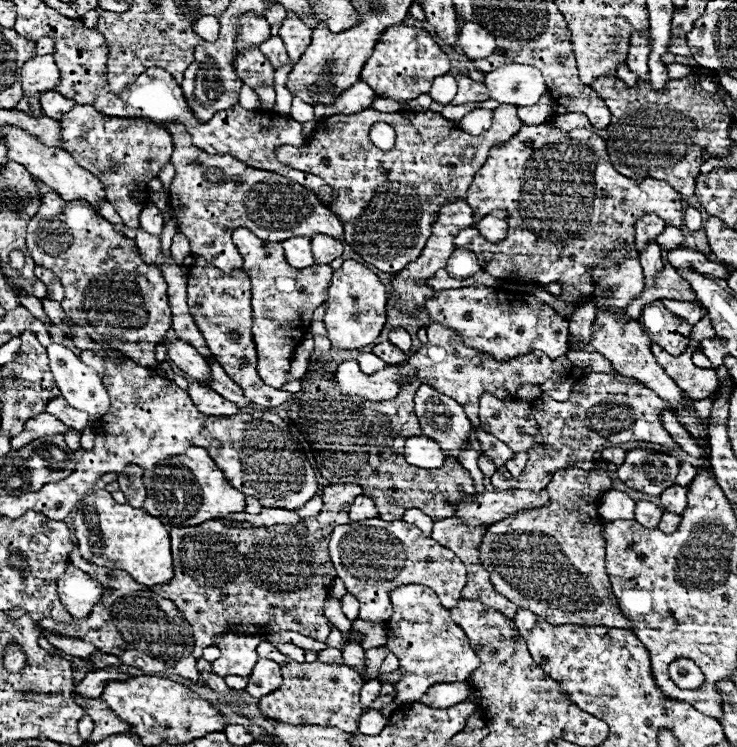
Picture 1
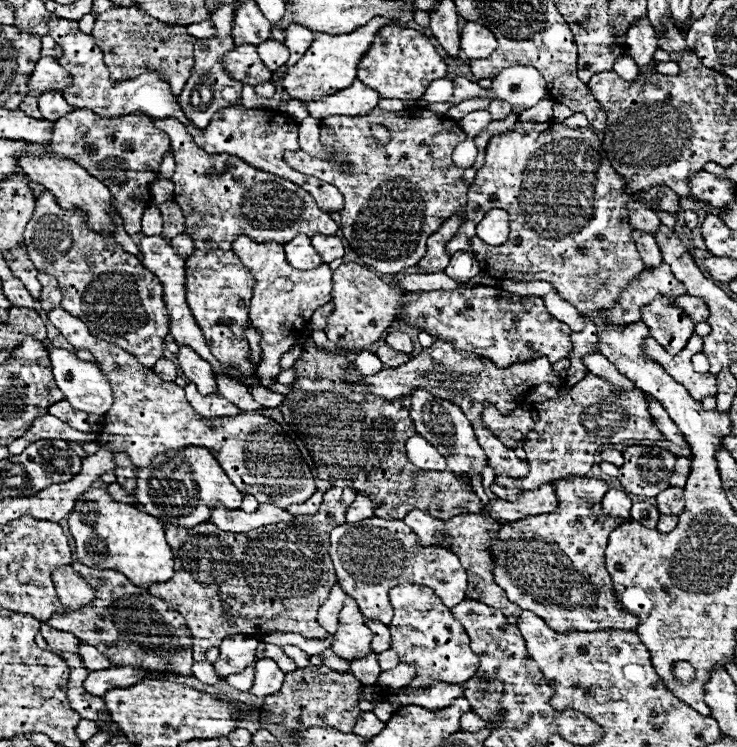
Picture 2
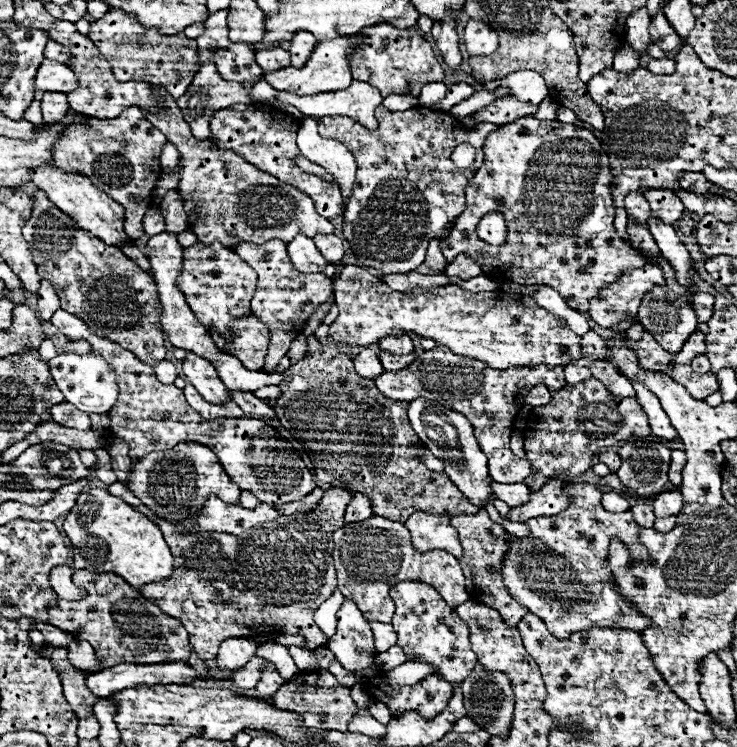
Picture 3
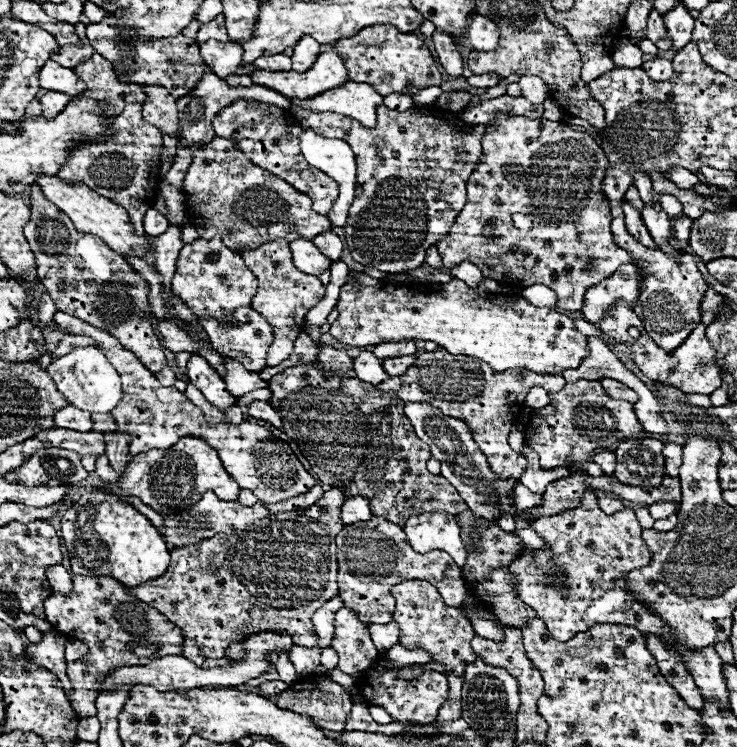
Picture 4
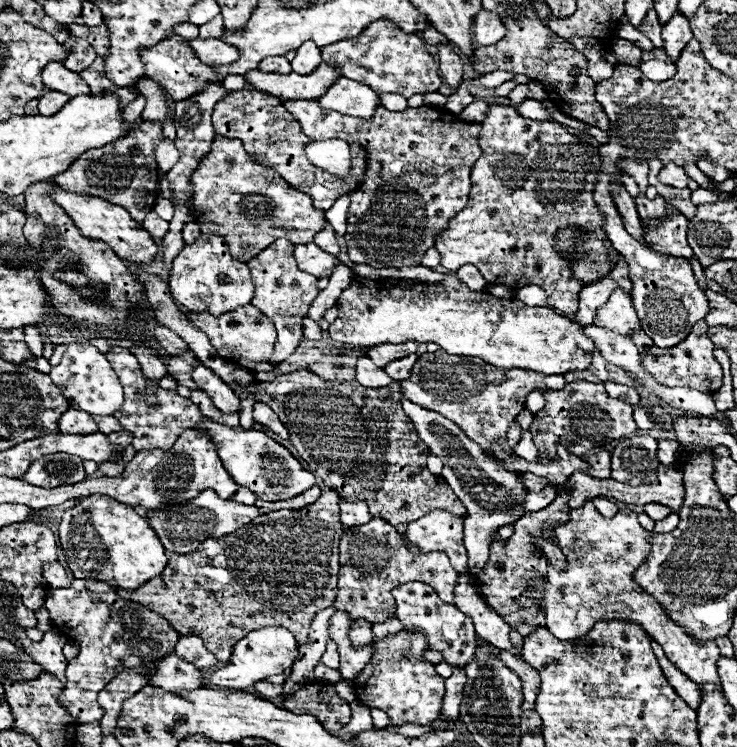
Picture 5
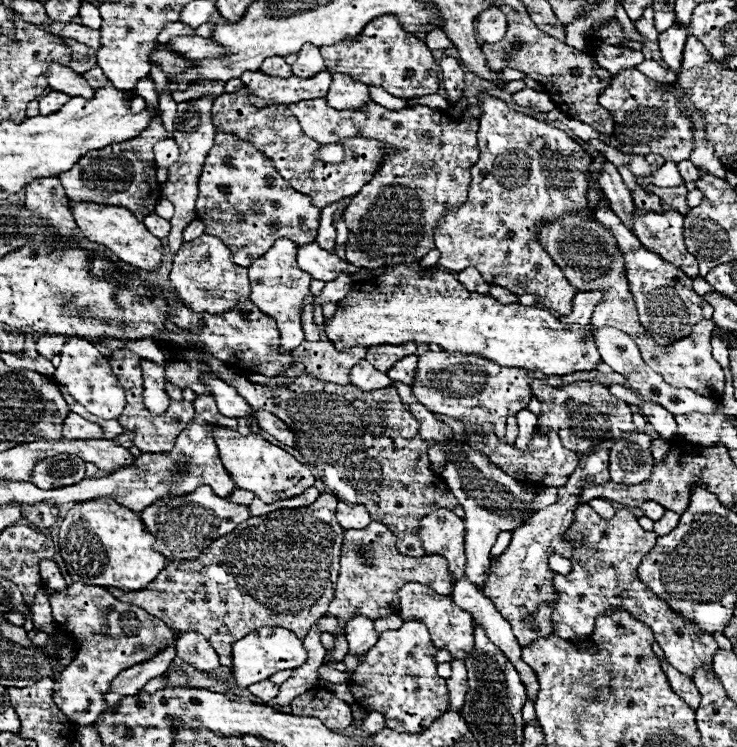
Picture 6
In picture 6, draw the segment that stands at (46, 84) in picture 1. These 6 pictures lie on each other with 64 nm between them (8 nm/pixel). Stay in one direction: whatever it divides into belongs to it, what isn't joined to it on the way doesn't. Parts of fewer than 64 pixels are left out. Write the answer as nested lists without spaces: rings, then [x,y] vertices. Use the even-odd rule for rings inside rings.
[[[54,62],[50,66],[48,84],[52,90],[66,92],[68,96],[86,96],[86,100],[90,100],[90,96],[94,96],[94,88],[90,88],[80,74],[76,74],[74,70],[70,70],[68,66],[62,66],[58,62]]]

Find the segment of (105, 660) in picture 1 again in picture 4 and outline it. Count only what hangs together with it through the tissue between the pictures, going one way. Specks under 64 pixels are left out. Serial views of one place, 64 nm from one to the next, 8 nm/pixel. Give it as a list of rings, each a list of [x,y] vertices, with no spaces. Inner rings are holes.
[[[68,640],[68,644],[66,644],[68,662],[74,662],[74,660],[78,660],[78,656],[84,656],[84,654],[86,654],[86,644],[82,644],[78,640]]]

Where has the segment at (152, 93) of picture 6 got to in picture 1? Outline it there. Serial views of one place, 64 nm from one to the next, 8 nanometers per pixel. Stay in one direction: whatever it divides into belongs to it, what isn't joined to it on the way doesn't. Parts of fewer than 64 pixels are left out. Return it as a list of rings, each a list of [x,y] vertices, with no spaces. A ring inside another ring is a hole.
[[[166,124],[166,130],[174,140],[172,164],[176,168],[176,176],[170,186],[170,206],[180,222],[180,232],[190,238],[192,254],[204,256],[222,272],[232,272],[242,268],[242,256],[238,254],[236,246],[232,246],[230,240],[230,232],[234,232],[234,228],[250,228],[250,232],[254,232],[260,240],[266,242],[282,242],[288,240],[290,236],[300,236],[300,234],[302,236],[326,234],[326,236],[342,238],[344,232],[342,222],[338,220],[338,216],[330,212],[330,208],[318,204],[314,192],[302,188],[300,184],[288,182],[280,174],[250,168],[240,160],[234,160],[234,156],[210,156],[200,148],[194,148],[194,144],[190,144],[190,134],[186,132],[186,128],[178,124]]]

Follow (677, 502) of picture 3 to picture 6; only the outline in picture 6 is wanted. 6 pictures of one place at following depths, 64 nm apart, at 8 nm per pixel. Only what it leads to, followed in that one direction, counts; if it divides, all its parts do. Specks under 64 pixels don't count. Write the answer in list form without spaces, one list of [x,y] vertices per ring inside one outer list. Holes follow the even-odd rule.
[[[646,502],[646,504],[642,504],[640,508],[642,508],[644,516],[650,518],[650,520],[660,520],[660,518],[664,516],[664,512],[666,512],[660,504],[654,504],[654,502]]]

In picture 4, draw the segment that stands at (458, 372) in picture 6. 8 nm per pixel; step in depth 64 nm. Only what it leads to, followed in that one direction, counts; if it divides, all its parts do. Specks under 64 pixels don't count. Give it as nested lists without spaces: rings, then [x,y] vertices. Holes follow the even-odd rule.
[[[440,348],[436,352],[422,352],[422,356],[416,358],[416,364],[408,368],[406,376],[390,376],[386,382],[378,384],[378,388],[396,394],[404,402],[428,402],[430,406],[440,408],[444,416],[464,420],[496,476],[502,480],[510,476],[518,480],[526,470],[526,458],[514,452],[508,444],[512,422],[522,410],[530,388],[542,386],[548,392],[558,392],[565,384],[562,372],[538,374],[526,368],[496,372],[488,364],[482,364],[482,360],[470,360],[470,356],[454,356]]]

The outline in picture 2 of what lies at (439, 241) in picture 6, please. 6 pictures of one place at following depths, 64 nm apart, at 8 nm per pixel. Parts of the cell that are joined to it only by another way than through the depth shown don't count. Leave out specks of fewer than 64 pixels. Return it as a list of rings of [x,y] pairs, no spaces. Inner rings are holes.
[[[520,120],[510,132],[494,136],[486,146],[486,162],[468,188],[466,224],[462,224],[454,234],[454,240],[446,244],[446,252],[474,254],[482,264],[482,270],[498,280],[544,280],[582,314],[590,314],[596,308],[610,308],[628,286],[630,278],[646,268],[630,238],[632,228],[628,224],[626,204],[634,194],[624,194],[622,188],[624,178],[614,172],[610,160],[600,148],[598,136],[590,128],[566,128],[562,122],[534,124],[532,120]],[[492,208],[510,214],[510,238],[502,246],[490,246],[474,232],[476,224]]]

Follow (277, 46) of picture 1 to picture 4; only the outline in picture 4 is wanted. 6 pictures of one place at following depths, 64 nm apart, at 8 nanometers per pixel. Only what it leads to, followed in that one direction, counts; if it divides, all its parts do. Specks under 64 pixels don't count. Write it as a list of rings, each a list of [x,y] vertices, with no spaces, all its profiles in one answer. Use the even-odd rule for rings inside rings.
[[[274,54],[274,56],[260,56],[254,62],[260,70],[270,70],[270,72],[282,72],[282,70],[292,70],[292,62],[286,54]]]

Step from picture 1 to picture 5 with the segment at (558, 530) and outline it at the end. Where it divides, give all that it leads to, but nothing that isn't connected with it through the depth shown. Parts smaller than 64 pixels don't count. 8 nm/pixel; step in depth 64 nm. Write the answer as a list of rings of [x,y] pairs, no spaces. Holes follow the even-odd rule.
[[[584,502],[584,506],[570,510],[570,520],[554,530],[560,550],[566,554],[568,570],[560,572],[556,568],[548,568],[546,580],[536,582],[536,588],[544,588],[546,598],[542,606],[546,608],[546,626],[558,640],[574,640],[590,632],[590,628],[598,620],[630,620],[646,628],[646,632],[664,648],[668,660],[684,672],[696,684],[712,682],[720,686],[720,678],[716,672],[716,660],[720,650],[716,644],[694,640],[682,626],[670,620],[668,612],[648,596],[634,582],[634,570],[646,562],[646,556],[652,548],[650,532],[638,524],[636,512],[621,509],[614,518],[604,518],[592,502]]]

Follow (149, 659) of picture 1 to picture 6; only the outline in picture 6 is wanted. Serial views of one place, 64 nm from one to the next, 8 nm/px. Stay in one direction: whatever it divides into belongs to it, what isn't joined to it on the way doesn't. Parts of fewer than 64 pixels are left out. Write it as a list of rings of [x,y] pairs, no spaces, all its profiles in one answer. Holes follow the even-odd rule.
[[[70,584],[66,592],[54,592],[50,604],[56,624],[72,634],[78,646],[76,660],[54,682],[54,700],[70,722],[96,722],[106,710],[106,700],[102,700],[102,696],[110,692],[112,680],[122,670],[156,656],[172,640],[172,632],[162,620],[134,604],[118,602],[100,586]]]

